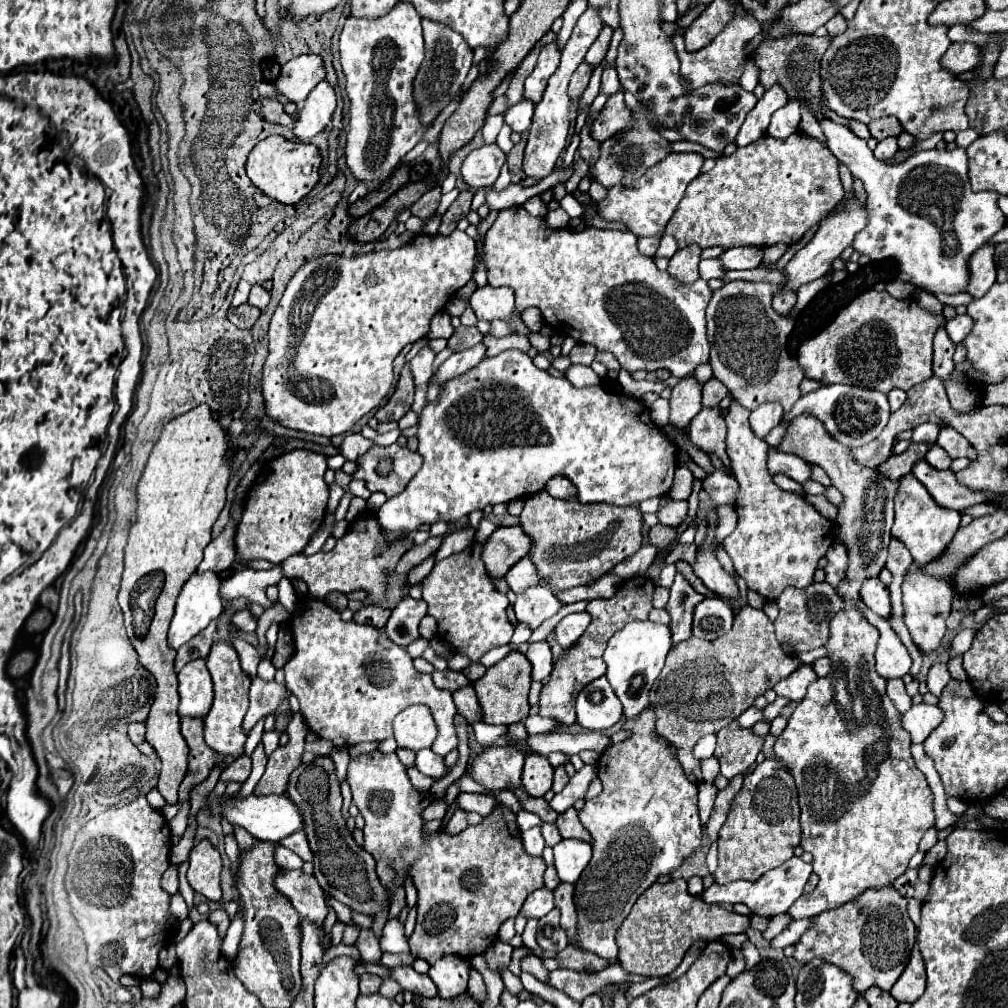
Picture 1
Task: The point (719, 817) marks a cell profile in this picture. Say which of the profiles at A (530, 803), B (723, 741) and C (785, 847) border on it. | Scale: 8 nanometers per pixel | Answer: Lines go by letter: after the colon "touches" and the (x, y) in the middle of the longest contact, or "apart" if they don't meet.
A: apart
B: touches (736, 776)
C: touches (729, 808)

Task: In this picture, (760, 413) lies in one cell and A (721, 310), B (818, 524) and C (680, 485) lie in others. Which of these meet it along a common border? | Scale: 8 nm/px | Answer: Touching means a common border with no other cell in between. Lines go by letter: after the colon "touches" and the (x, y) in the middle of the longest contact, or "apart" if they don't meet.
A: touches (769, 401)
B: touches (752, 430)
C: apart

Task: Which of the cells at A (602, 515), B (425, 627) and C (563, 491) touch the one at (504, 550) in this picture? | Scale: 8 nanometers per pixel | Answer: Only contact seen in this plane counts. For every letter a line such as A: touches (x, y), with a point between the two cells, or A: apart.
A: touches (528, 537)
B: apart
C: apart

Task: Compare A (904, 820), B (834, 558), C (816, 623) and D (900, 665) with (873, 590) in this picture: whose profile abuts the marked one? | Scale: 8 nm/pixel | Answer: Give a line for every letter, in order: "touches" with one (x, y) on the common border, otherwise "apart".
A: touches (862, 586)
B: apart
C: apart
D: touches (875, 613)

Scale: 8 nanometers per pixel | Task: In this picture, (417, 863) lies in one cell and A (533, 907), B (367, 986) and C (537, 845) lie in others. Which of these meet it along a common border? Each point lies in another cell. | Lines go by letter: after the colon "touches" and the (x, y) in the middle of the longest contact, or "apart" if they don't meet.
A: touches (528, 896)
B: apart
C: touches (526, 850)

